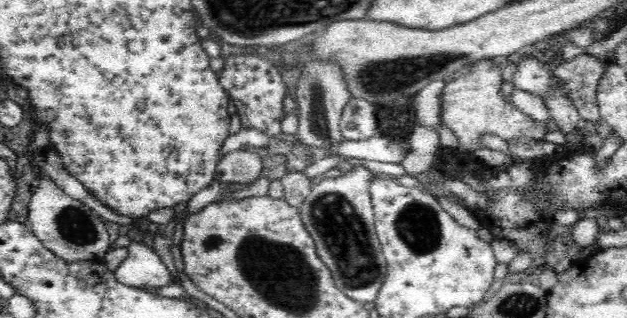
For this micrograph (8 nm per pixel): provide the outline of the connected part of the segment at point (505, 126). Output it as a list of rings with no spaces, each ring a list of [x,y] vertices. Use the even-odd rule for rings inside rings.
[[[499,57],[475,61],[470,70],[460,73],[444,86],[444,92],[440,96],[440,121],[444,127],[454,131],[454,135],[458,137],[456,147],[461,151],[480,150],[482,145],[479,138],[483,134],[495,134],[509,142],[521,137],[543,139],[544,135],[554,128],[552,120],[537,121],[502,97],[500,88],[504,81],[503,67],[503,59]]]

